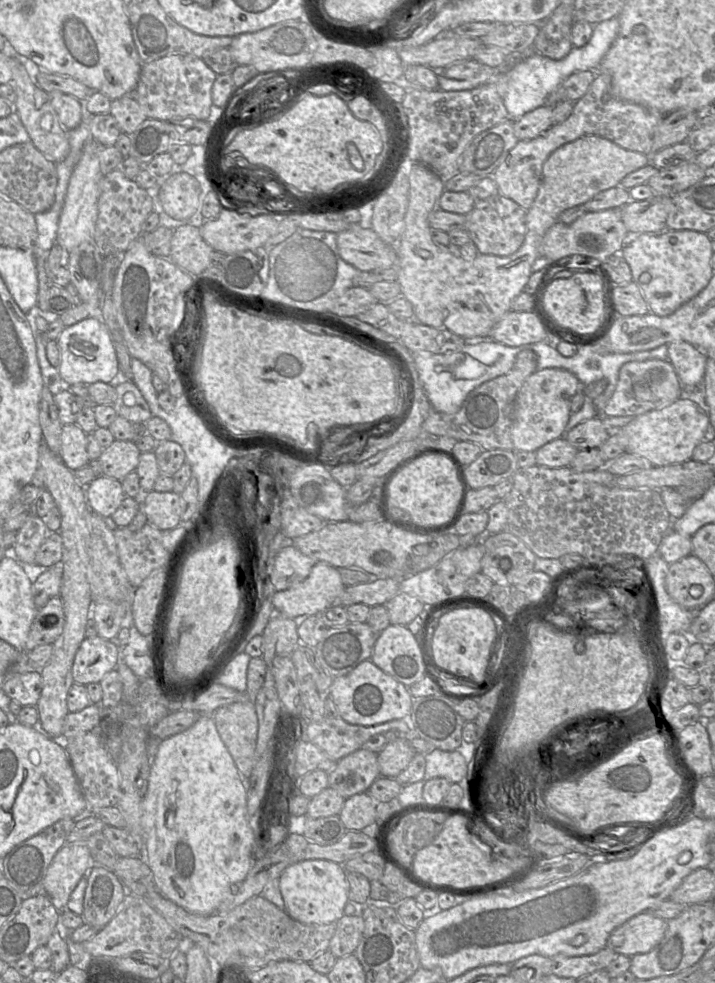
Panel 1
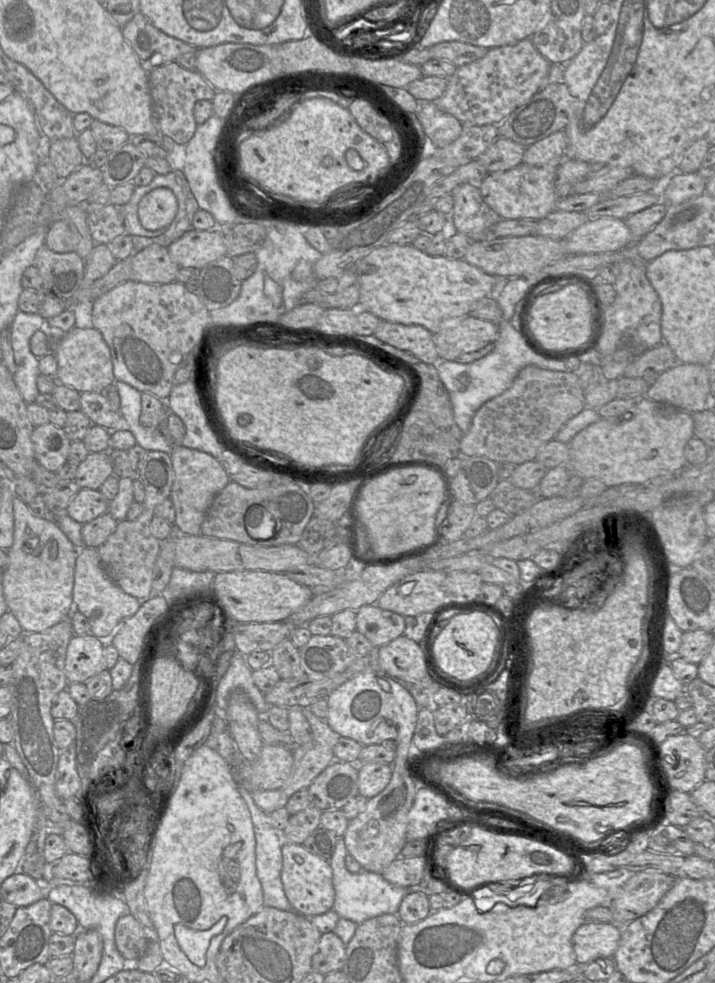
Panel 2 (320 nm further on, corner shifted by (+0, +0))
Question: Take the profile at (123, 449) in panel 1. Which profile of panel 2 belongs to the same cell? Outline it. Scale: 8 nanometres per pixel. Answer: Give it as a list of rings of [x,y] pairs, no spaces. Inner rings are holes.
[[[109,451],[89,452],[78,465],[74,481],[82,488],[98,490],[113,475]]]

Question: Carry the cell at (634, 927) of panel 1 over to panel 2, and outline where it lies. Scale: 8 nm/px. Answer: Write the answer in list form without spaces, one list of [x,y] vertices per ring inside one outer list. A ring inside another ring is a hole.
[[[584,922],[572,938],[577,964],[585,966],[599,957],[613,957],[621,931],[621,926],[615,923]]]

